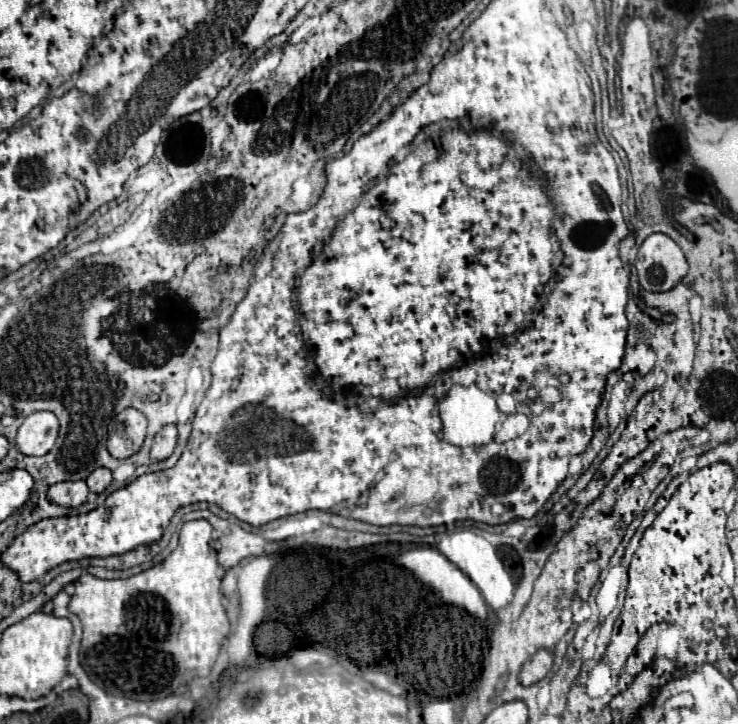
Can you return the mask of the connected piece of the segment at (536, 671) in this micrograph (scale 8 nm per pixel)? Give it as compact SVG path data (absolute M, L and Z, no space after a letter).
M540 649L536 651L524 665L522 665L522 671L520 671L520 683L522 685L532 685L540 679L544 679L548 675L548 671L552 669L552 651L548 649Z

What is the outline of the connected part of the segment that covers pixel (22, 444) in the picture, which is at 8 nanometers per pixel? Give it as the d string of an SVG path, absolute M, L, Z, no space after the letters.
M36 411L20 425L16 447L24 455L46 455L54 447L58 429L58 417L52 411Z

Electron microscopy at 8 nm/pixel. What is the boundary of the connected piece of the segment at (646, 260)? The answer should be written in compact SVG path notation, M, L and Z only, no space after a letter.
M652 233L642 243L634 267L646 291L670 291L688 271L682 249L664 233Z

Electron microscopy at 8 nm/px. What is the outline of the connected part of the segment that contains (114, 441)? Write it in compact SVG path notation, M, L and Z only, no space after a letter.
M124 409L108 425L108 451L116 459L132 457L146 437L146 417L138 409Z

